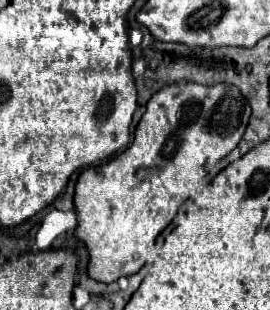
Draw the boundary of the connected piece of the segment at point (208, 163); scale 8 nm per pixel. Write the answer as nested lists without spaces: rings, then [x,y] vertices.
[[[180,81],[154,93],[146,105],[146,113],[142,115],[134,131],[134,143],[116,159],[104,165],[88,167],[78,177],[74,193],[78,227],[74,235],[86,245],[90,255],[88,277],[102,283],[112,283],[120,277],[130,277],[138,273],[140,267],[146,263],[146,255],[154,247],[156,237],[174,219],[178,207],[192,195],[194,187],[206,177],[208,169],[224,159],[238,145],[248,125],[248,119],[250,105],[246,99],[242,99],[240,89],[234,85],[218,83],[206,87]]]

